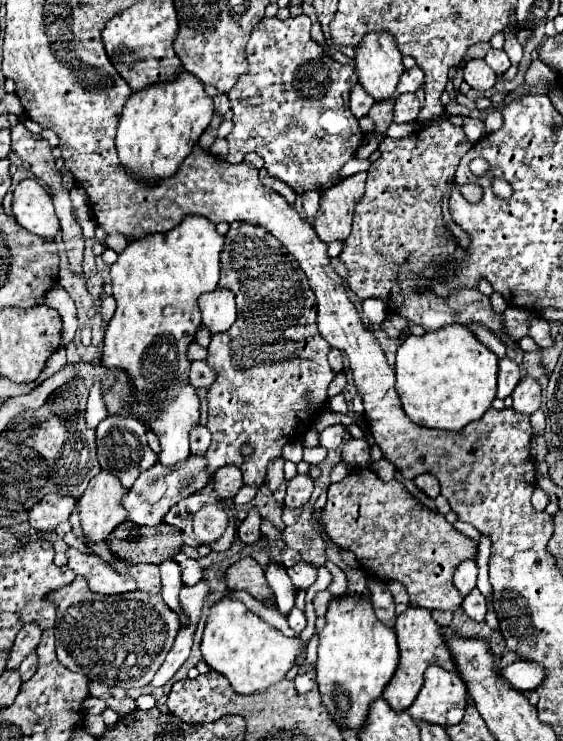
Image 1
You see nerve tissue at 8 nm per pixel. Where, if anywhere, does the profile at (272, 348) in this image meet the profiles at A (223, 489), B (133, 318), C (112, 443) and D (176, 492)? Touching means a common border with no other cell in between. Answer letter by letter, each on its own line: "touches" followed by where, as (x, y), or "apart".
A: touches (235, 467)
B: touches (219, 261)
C: apart
D: touches (207, 465)

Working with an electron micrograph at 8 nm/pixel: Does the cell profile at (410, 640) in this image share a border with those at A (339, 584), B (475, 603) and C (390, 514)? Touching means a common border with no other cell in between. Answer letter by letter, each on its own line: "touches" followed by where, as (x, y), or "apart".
A: apart
B: apart
C: touches (420, 606)

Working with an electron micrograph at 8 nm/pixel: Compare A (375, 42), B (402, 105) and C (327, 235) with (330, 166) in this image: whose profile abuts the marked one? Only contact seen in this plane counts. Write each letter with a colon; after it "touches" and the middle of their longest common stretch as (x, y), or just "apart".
A: touches (356, 74)
B: apart
C: touches (328, 187)

